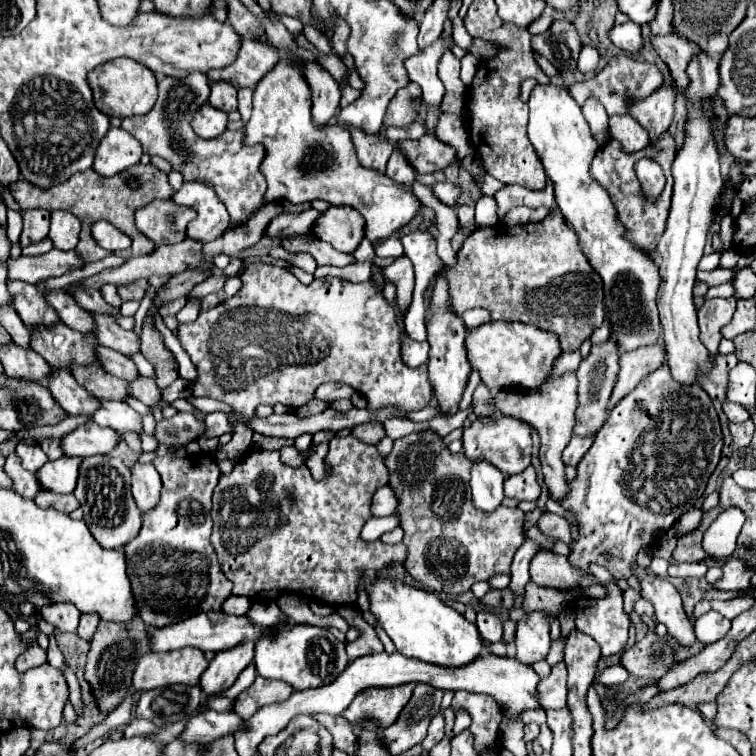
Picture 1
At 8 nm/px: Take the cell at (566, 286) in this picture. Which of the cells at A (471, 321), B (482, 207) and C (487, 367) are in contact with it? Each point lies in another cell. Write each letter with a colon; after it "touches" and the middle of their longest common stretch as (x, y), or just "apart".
A: touches (478, 307)
B: touches (486, 226)
C: touches (535, 326)

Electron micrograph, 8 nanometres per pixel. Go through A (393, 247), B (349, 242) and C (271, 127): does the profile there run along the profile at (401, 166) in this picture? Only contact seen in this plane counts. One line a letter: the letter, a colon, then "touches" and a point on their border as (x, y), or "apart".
A: apart
B: apart
C: touches (396, 180)

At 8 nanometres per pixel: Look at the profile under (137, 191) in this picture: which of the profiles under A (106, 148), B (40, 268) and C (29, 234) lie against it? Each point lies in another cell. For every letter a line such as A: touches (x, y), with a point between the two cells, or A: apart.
A: touches (114, 174)
B: touches (80, 256)
C: touches (37, 208)

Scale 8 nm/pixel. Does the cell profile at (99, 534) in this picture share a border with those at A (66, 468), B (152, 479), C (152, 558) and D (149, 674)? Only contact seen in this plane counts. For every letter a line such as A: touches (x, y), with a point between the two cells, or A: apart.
A: touches (78, 475)
B: touches (132, 494)
C: touches (138, 532)
D: apart

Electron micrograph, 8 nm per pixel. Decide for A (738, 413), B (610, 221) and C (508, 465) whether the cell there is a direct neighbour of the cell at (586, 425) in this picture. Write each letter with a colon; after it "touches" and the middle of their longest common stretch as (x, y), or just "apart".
A: apart
B: touches (616, 343)
C: apart

